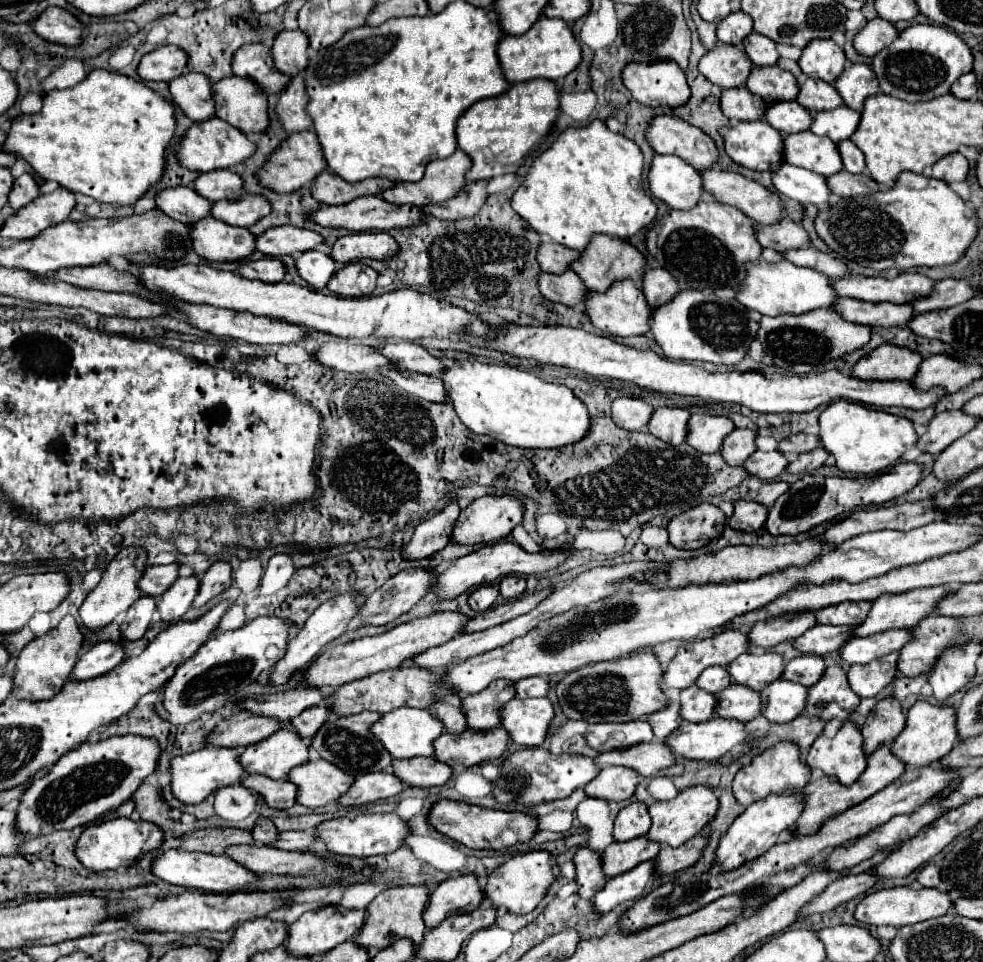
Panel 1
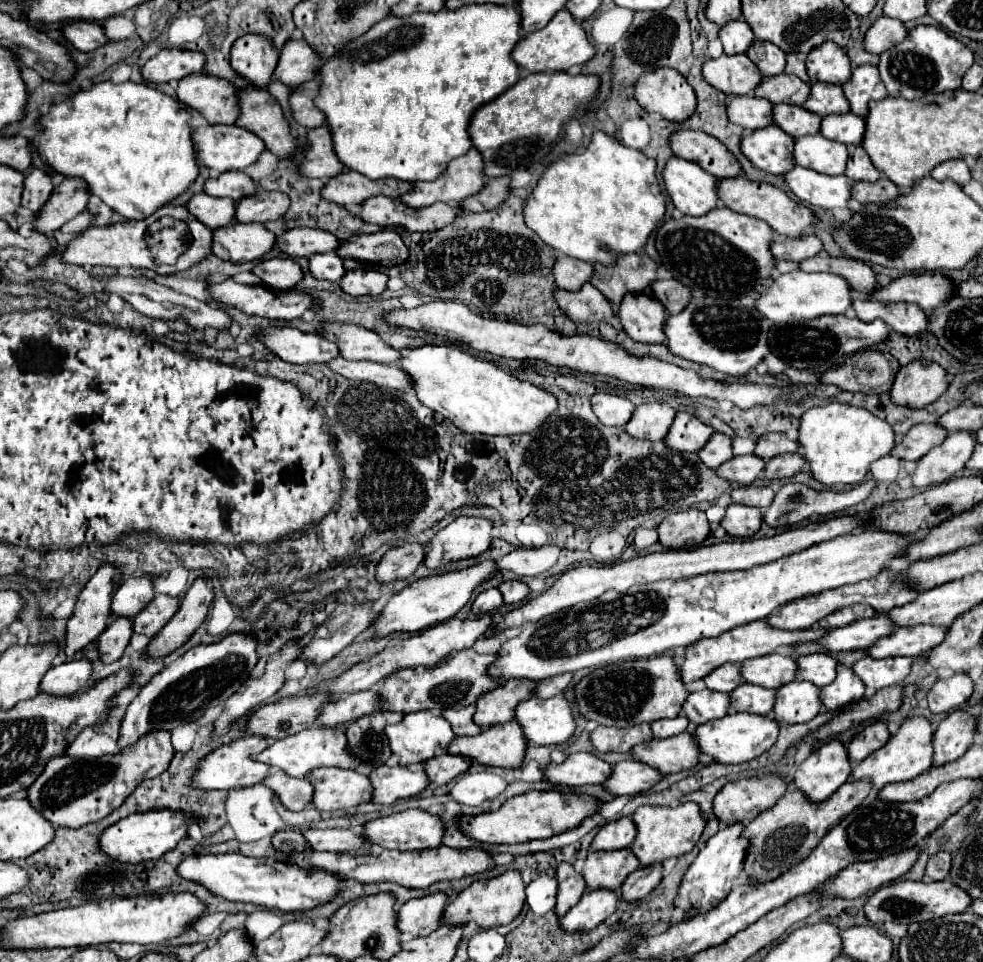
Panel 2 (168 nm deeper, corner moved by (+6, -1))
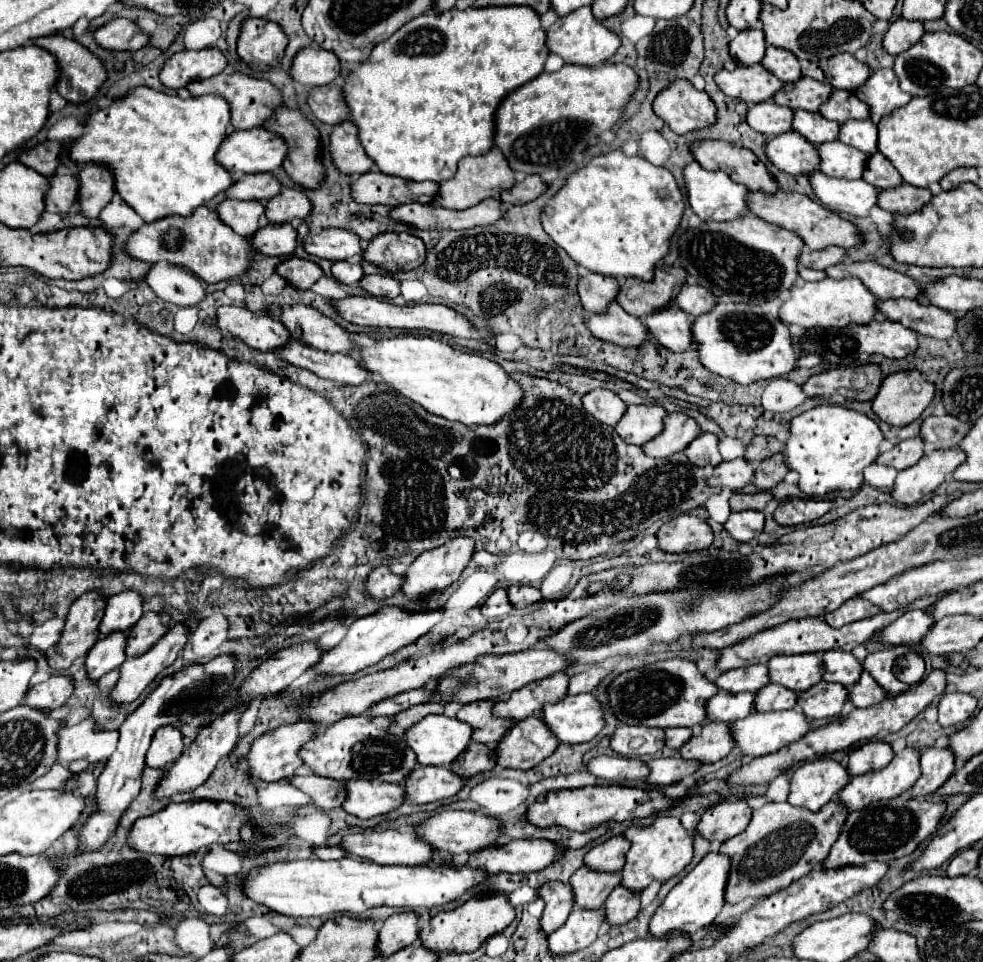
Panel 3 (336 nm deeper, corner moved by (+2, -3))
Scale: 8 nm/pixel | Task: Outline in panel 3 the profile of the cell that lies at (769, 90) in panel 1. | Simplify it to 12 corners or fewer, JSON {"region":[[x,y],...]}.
{"region":[[809,77],[785,83],[777,105],[816,113],[833,89]]}

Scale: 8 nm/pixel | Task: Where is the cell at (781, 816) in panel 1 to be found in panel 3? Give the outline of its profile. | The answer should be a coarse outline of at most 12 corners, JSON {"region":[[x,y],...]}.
{"region":[[707,853],[655,911],[649,931],[695,935],[725,905],[731,857]]}

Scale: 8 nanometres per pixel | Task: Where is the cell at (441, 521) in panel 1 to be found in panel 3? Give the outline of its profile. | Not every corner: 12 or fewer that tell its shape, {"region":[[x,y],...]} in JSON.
{"region":[[389,565],[369,573],[367,593],[375,599],[401,589],[405,575],[393,575]]}

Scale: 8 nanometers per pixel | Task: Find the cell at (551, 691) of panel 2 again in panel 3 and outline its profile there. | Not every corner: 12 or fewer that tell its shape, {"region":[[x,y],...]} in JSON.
{"region":[[593,665],[569,679],[567,695],[593,691],[609,671]]}

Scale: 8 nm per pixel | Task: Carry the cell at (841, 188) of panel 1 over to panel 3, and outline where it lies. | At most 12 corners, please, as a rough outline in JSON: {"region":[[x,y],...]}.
{"region":[[901,183],[881,189],[877,205],[889,213],[919,211],[933,195]]}

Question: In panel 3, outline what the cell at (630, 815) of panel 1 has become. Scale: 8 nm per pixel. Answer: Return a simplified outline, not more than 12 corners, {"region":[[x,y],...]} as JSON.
{"region":[[615,835],[589,849],[595,871],[621,871],[631,843]]}

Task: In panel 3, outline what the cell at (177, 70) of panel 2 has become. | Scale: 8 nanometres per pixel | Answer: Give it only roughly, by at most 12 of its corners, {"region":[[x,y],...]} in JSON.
{"region":[[215,47],[179,51],[165,61],[159,79],[181,89],[213,77],[227,59]]}

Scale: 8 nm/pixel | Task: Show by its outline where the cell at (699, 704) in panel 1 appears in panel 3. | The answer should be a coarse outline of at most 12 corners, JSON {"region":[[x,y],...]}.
{"region":[[719,691],[705,705],[709,721],[733,723],[753,709],[753,693]]}

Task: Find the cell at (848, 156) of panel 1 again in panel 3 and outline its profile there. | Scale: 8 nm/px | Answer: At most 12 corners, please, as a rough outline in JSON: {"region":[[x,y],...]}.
{"region":[[881,153],[869,155],[863,179],[877,189],[903,183]]}

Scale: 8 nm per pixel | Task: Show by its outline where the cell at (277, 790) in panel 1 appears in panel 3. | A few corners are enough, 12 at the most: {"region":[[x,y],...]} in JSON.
{"region":[[319,775],[289,777],[317,809],[343,803],[343,783]]}

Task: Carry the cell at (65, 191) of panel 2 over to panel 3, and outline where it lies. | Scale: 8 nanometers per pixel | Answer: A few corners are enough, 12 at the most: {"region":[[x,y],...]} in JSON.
{"region":[[105,167],[79,171],[77,207],[83,217],[97,217],[113,197]]}

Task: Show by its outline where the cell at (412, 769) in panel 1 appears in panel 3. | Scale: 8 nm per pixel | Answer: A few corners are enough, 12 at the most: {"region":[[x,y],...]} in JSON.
{"region":[[469,745],[453,763],[459,777],[495,769],[495,753],[485,745]]}

